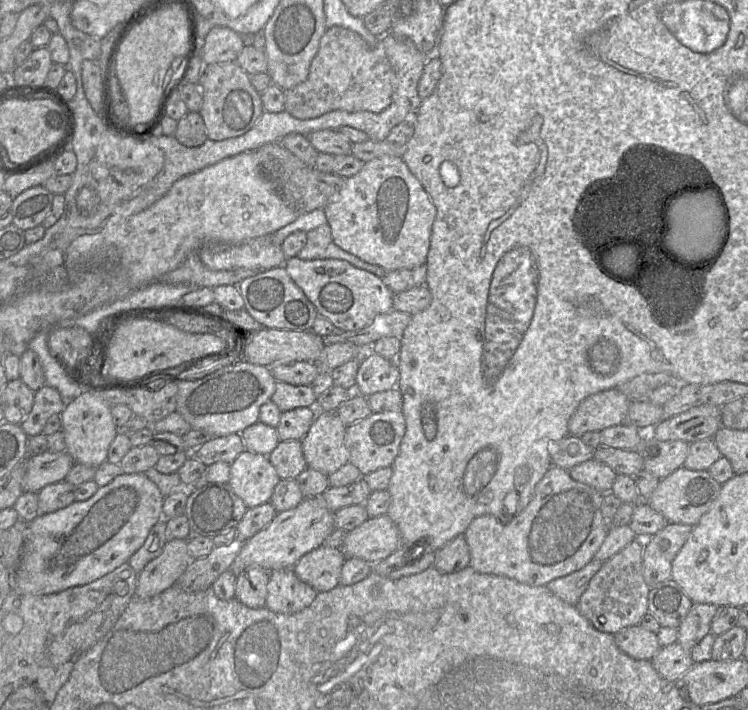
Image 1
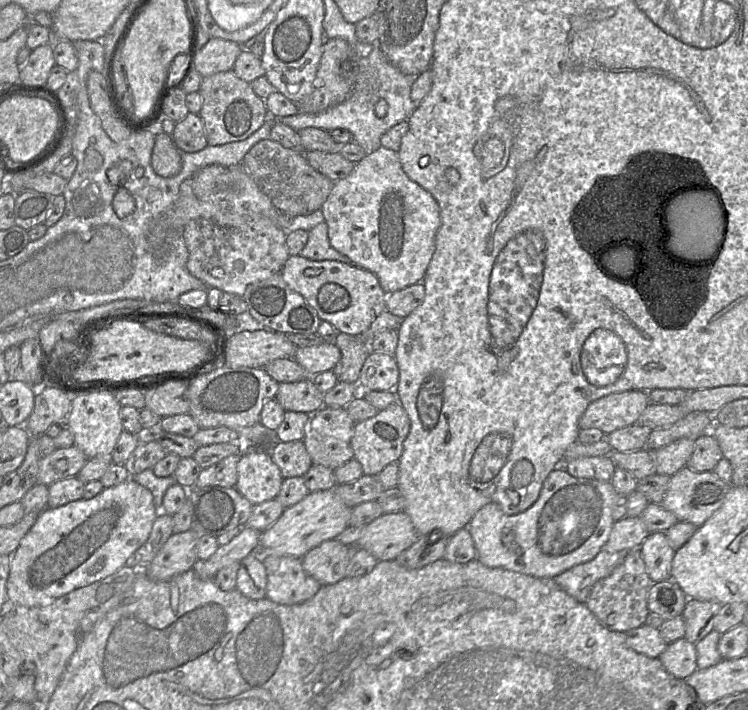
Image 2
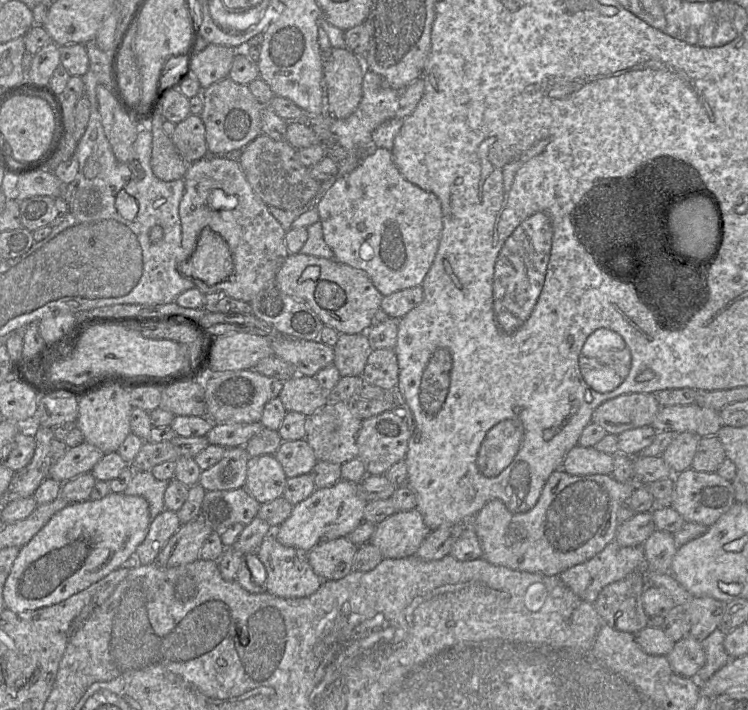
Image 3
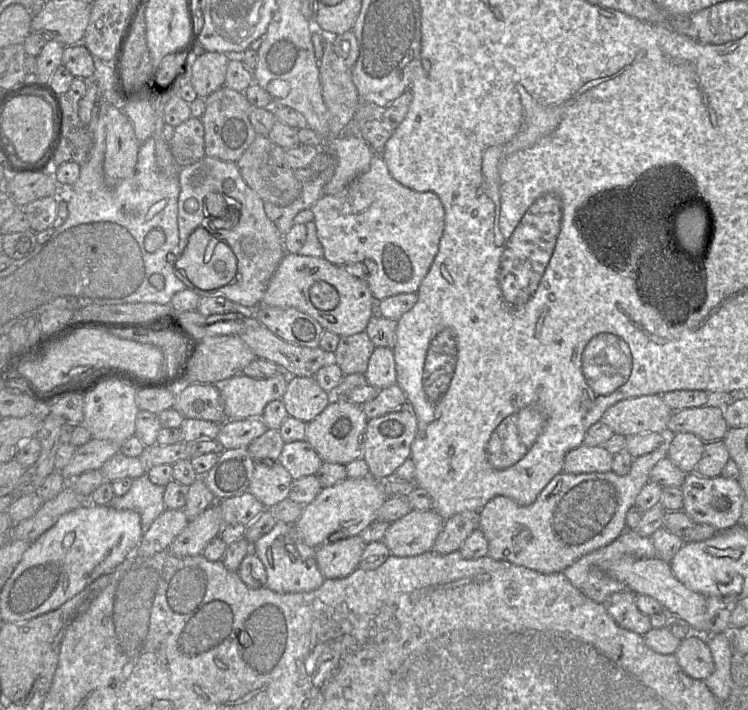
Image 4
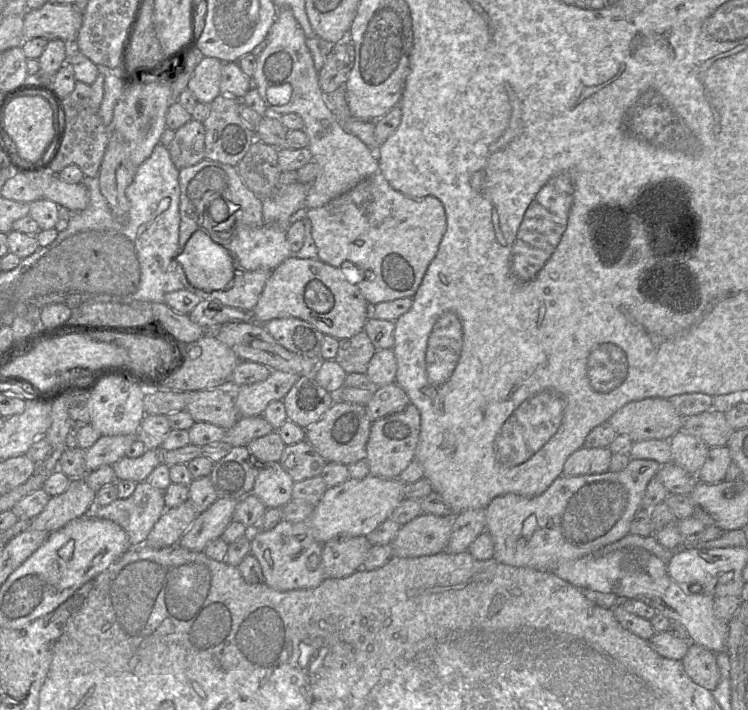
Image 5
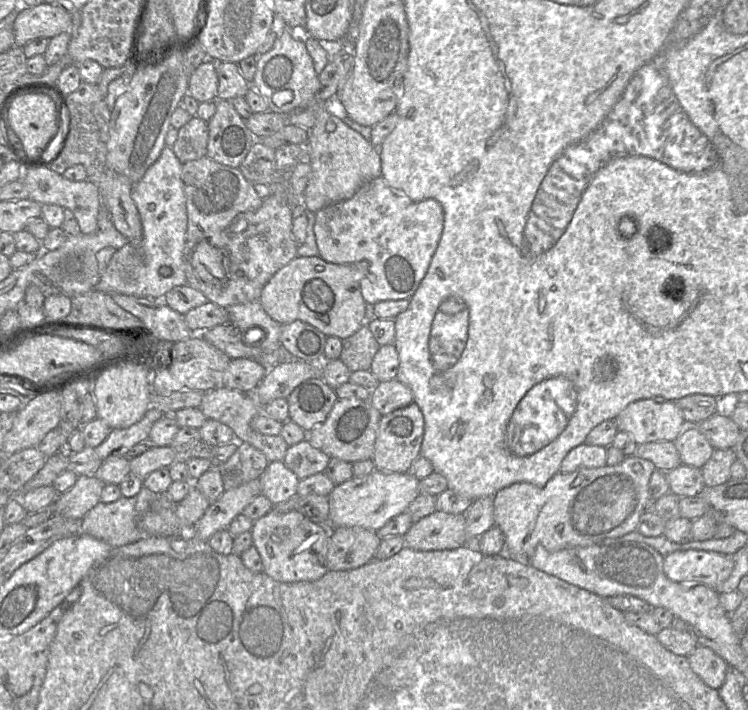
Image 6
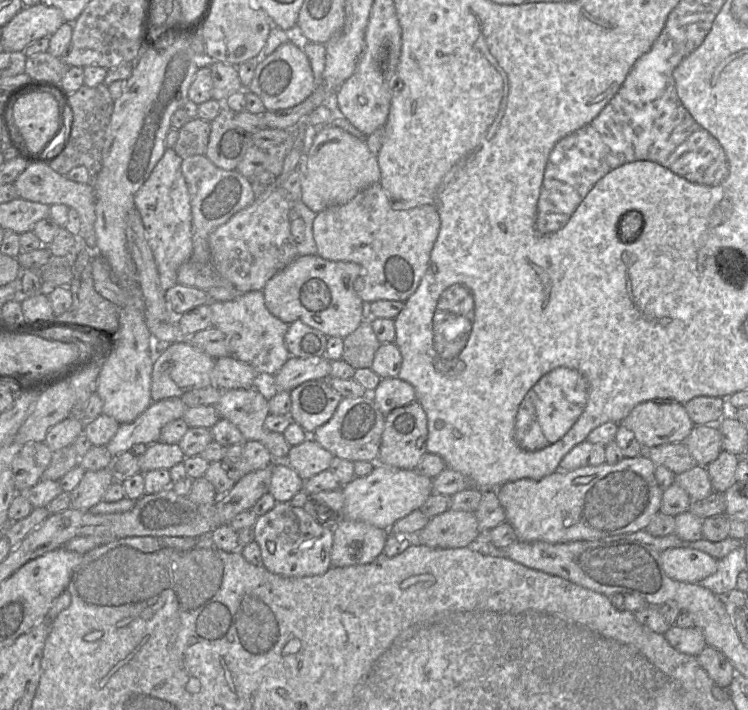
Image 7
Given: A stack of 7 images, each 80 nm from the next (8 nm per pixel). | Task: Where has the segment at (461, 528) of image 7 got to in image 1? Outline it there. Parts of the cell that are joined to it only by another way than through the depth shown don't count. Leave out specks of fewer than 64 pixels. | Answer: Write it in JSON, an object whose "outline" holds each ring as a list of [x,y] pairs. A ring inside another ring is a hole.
{"outline":[[[387,515],[368,518],[349,531],[341,547],[346,558],[360,558],[374,565],[402,545],[398,527]]]}

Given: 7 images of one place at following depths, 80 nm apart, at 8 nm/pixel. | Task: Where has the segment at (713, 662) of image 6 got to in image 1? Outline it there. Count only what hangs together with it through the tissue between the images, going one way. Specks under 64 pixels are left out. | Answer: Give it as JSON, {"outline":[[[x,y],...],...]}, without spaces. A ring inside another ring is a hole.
{"outline":[[[675,642],[661,647],[650,661],[660,676],[677,682],[694,664],[690,652]]]}

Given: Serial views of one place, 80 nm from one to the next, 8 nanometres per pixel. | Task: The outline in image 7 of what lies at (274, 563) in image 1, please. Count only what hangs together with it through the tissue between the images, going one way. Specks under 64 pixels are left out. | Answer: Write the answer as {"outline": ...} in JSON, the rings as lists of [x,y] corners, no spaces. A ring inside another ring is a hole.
{"outline":[[[378,463],[367,476],[355,476],[340,488],[344,495],[344,519],[363,521],[384,530],[421,508],[433,493],[431,478],[416,470],[390,468]]]}

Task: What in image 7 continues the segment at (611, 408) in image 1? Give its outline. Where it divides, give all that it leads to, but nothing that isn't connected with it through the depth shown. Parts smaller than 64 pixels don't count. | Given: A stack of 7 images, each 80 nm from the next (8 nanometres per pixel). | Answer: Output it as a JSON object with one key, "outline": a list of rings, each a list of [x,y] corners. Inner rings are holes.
{"outline":[[[652,400],[635,406],[619,424],[631,430],[644,449],[683,442],[694,427],[683,404]]]}

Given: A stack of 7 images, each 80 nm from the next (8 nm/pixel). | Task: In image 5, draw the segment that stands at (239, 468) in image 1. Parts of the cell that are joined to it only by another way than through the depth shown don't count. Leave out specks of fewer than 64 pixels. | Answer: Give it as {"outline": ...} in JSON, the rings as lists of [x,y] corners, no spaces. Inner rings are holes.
{"outline":[[[279,462],[260,464],[252,493],[266,508],[283,507],[292,499],[293,484]]]}

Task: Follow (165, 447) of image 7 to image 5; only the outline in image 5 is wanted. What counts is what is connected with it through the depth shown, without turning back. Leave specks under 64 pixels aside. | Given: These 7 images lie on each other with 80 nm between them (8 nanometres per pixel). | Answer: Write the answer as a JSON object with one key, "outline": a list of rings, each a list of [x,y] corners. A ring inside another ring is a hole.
{"outline":[[[147,450],[142,456],[129,458],[124,456],[113,465],[117,480],[143,482],[150,473],[162,463],[161,450]]]}

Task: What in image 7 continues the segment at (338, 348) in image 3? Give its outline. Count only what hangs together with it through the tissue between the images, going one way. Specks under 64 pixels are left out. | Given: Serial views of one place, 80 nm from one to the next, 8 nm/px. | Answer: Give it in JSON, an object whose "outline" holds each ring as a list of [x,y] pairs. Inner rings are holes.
{"outline":[[[363,320],[352,333],[343,338],[342,359],[355,370],[371,368],[380,345],[370,321]]]}

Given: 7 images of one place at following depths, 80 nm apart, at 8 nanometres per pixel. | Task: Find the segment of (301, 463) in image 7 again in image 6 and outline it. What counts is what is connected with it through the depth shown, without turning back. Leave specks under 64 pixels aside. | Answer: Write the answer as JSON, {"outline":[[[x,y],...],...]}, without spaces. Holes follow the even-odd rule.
{"outline":[[[308,439],[288,446],[283,463],[299,480],[324,472],[330,457],[313,447]]]}

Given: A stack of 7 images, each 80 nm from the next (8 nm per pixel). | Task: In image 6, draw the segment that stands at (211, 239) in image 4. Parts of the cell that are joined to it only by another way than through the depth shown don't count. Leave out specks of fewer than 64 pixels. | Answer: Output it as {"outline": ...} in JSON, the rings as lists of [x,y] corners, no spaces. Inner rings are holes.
{"outline":[[[207,241],[197,244],[191,257],[191,264],[197,276],[208,284],[221,284],[225,277],[221,249]]]}

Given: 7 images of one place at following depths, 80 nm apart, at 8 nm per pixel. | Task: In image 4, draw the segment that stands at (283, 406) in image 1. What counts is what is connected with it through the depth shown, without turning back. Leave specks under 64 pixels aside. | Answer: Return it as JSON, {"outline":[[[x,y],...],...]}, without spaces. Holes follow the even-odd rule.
{"outline":[[[291,376],[282,401],[291,417],[308,423],[319,415],[333,399],[321,388],[315,377]]]}

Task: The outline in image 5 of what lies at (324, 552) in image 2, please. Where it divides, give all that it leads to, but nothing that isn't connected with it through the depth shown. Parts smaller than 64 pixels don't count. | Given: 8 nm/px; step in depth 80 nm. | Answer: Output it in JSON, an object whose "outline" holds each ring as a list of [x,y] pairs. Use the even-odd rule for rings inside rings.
{"outline":[[[366,536],[340,537],[324,543],[325,576],[343,578],[361,569],[372,546]]]}

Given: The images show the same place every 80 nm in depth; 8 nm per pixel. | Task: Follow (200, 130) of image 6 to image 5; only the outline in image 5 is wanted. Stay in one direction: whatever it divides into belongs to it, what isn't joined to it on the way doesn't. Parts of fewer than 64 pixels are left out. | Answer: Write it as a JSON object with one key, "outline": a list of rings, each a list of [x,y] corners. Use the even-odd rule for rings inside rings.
{"outline":[[[191,119],[175,131],[175,136],[168,146],[171,160],[180,170],[184,167],[193,166],[205,158],[205,129],[202,122]]]}

